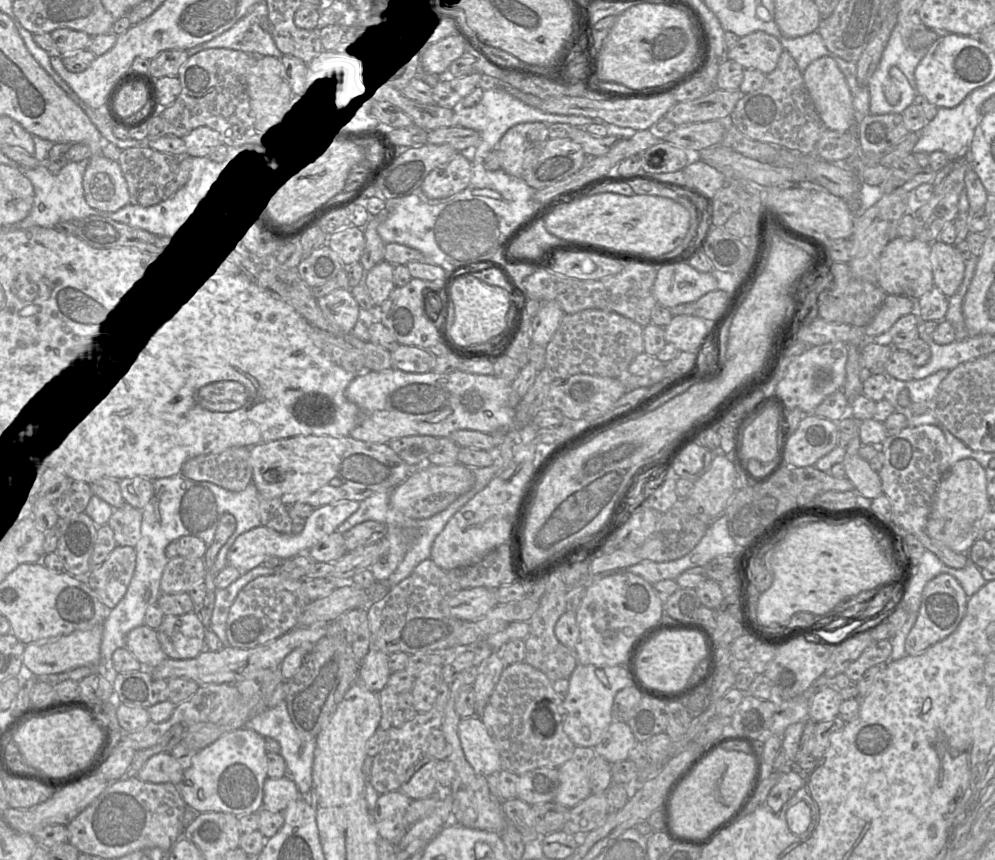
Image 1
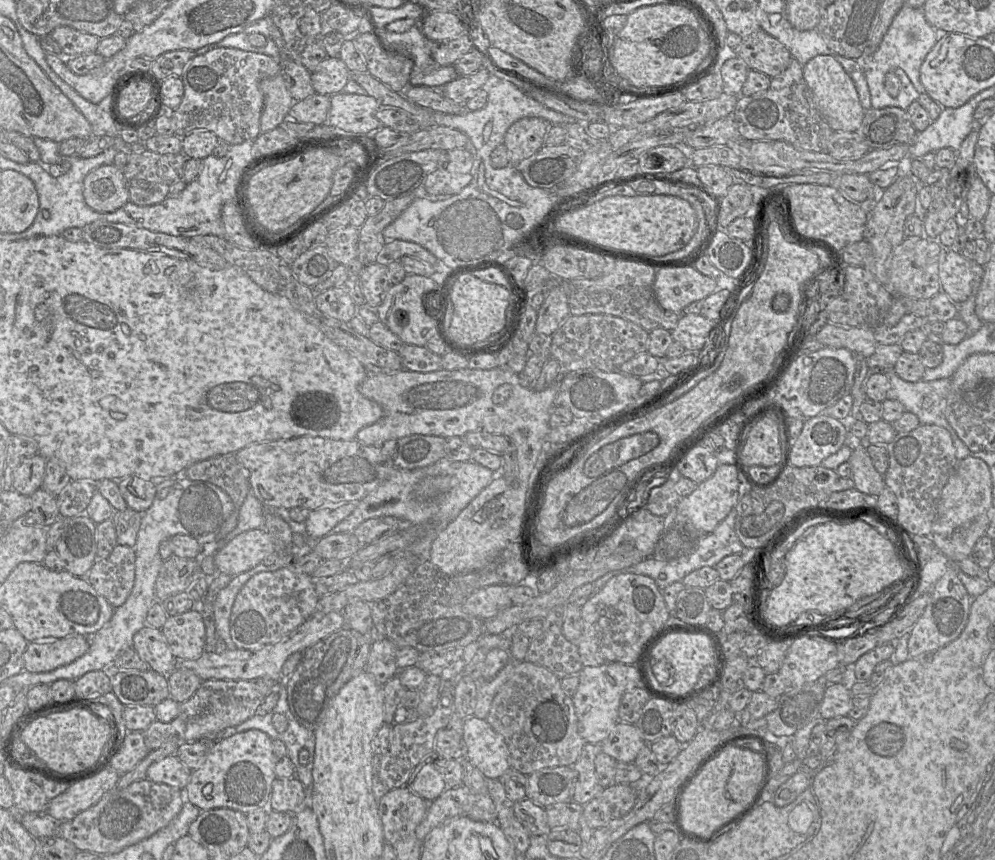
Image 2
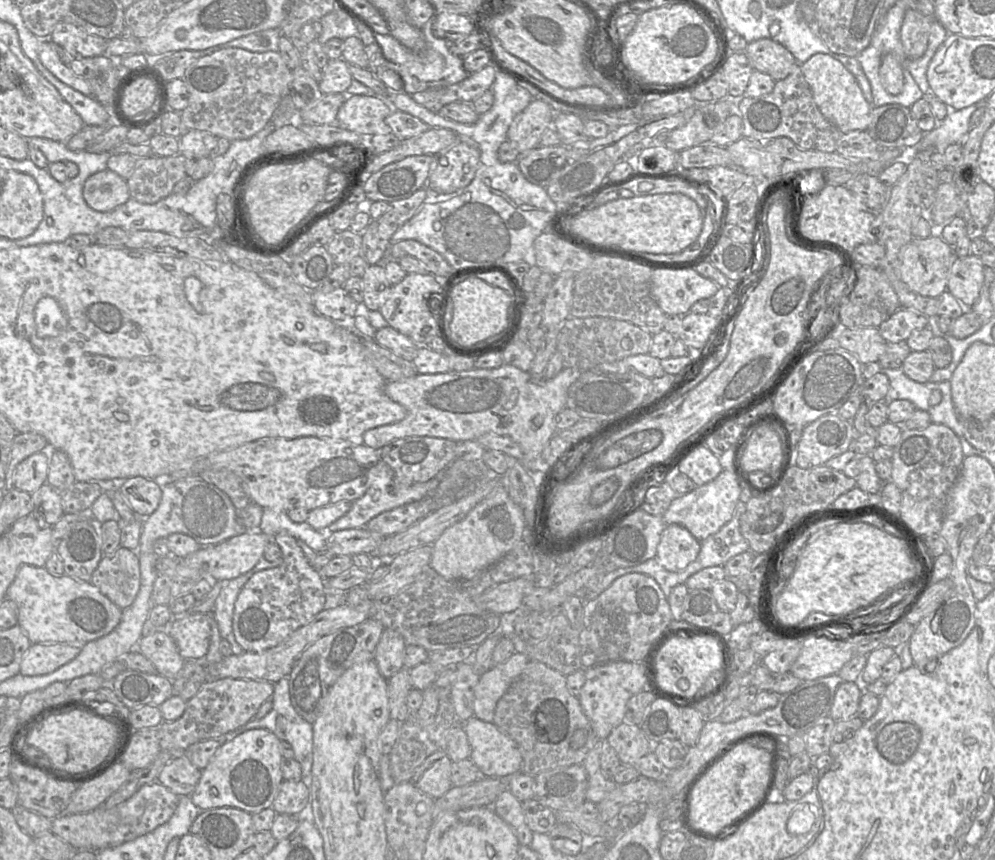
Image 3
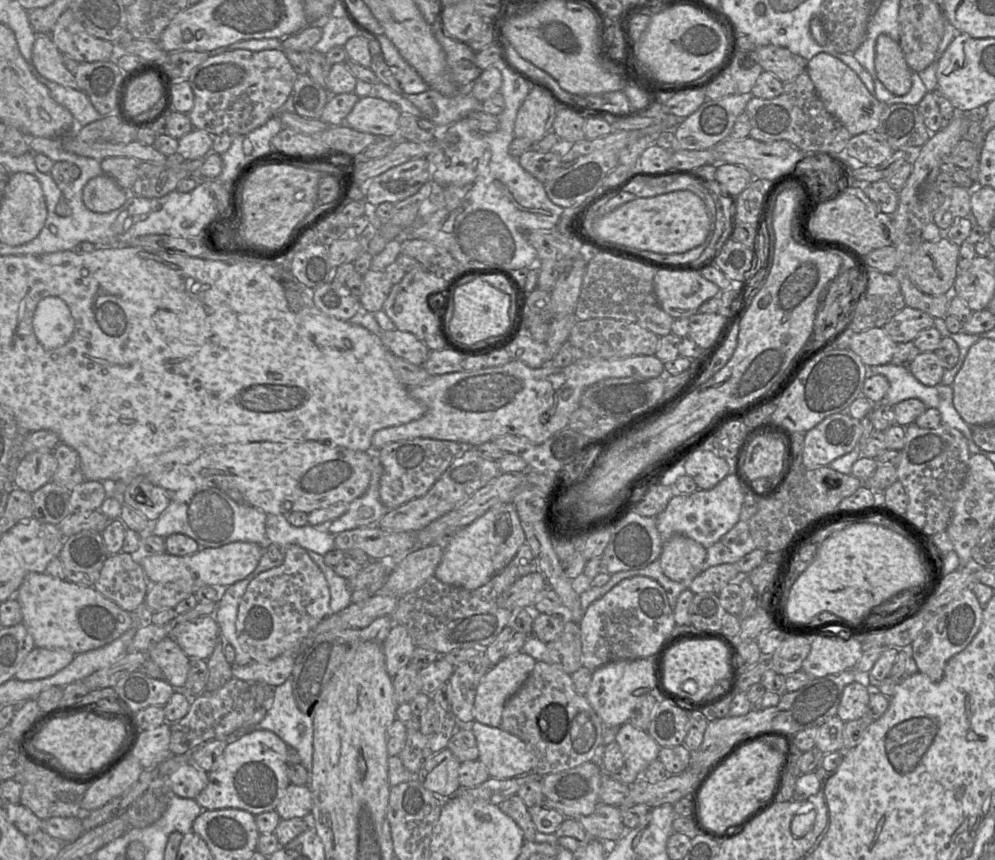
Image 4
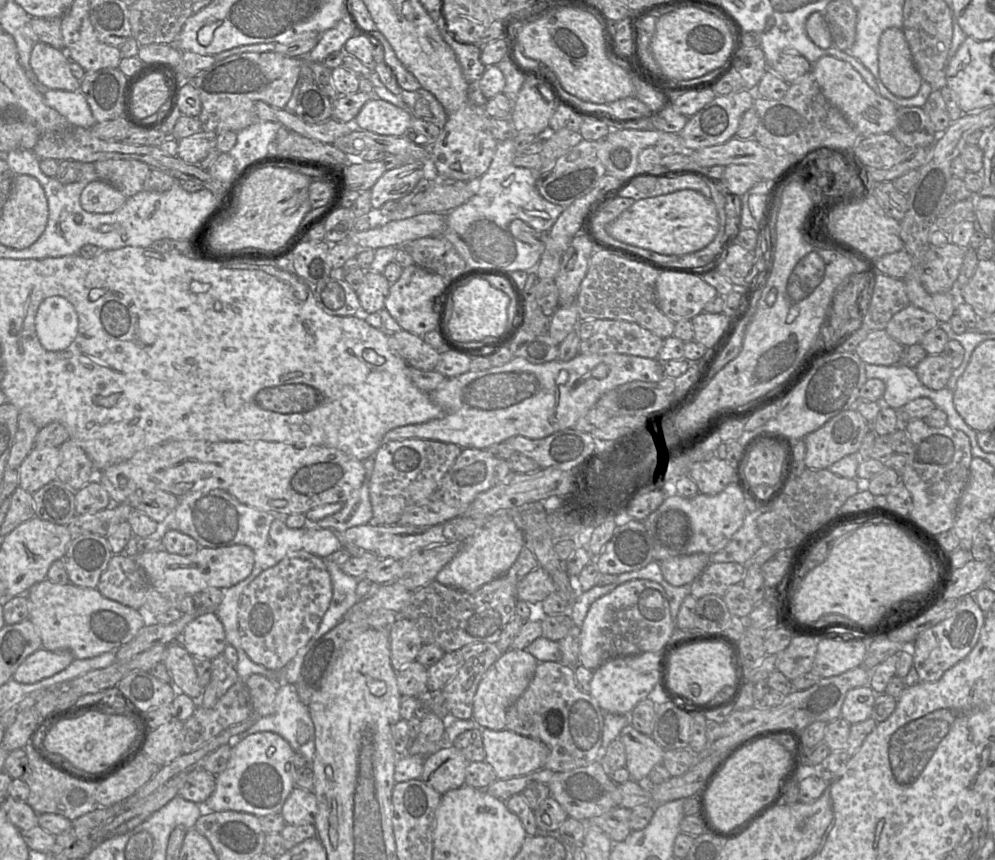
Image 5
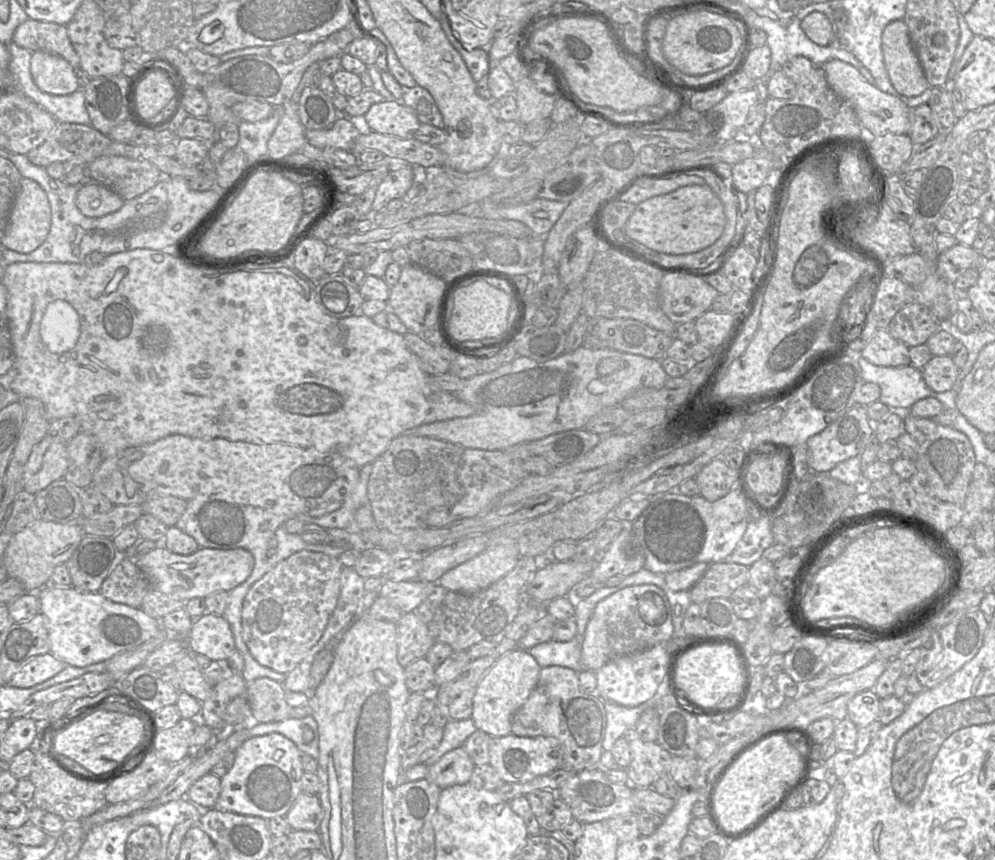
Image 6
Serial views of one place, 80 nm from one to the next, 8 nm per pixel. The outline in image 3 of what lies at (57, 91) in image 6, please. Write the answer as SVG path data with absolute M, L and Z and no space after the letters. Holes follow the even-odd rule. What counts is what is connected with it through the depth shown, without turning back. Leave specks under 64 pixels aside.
M42 39L38 55L41 63L57 79L84 95L92 96L88 82L75 75L71 68L61 61L50 39Z

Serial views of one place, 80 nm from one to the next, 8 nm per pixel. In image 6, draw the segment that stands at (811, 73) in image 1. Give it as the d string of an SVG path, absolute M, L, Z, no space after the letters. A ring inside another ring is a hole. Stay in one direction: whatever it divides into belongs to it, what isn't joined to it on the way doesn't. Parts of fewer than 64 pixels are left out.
M833 59L824 63L822 68L829 87L852 106L869 137L907 134L909 107L903 101L871 85L855 67L846 62Z

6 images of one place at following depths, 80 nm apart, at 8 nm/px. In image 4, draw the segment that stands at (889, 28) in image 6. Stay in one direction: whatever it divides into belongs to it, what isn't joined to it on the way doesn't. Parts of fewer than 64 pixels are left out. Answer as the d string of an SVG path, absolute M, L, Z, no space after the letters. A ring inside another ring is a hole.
M880 34L876 40L875 69L878 80L893 95L903 96L910 91L912 86L912 70L906 63L899 42L886 34Z

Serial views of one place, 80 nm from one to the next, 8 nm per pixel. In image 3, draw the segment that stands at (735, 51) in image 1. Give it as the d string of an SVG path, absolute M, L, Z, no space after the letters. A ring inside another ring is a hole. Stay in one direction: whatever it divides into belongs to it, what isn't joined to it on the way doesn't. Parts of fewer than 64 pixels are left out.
M770 38L749 42L745 54L754 70L768 74L775 81L786 78L796 65L801 65L786 47Z

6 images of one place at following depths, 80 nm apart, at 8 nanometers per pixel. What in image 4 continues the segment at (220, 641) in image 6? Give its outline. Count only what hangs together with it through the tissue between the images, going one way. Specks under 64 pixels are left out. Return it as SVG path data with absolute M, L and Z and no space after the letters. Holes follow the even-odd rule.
M214 615L200 616L176 626L172 638L189 658L207 661L220 641L220 627Z

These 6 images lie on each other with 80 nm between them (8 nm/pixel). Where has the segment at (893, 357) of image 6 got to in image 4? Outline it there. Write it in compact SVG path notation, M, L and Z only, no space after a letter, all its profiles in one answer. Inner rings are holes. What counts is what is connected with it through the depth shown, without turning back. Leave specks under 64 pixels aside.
M871 328L851 336L849 349L865 366L885 365L891 362L896 351L894 342L883 328Z

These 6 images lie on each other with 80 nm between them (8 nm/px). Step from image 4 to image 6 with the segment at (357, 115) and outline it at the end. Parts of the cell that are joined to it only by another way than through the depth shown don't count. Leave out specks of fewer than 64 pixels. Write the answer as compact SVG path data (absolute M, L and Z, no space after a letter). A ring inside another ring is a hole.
M400 101L373 104L363 120L371 132L401 139L412 139L421 124L412 109Z

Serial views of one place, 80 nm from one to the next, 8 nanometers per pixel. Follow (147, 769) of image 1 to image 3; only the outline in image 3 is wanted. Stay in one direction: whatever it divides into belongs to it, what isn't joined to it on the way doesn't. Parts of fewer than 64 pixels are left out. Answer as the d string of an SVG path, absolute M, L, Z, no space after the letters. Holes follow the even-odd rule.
M184 755L175 756L164 766L157 781L178 796L191 796L202 775Z

